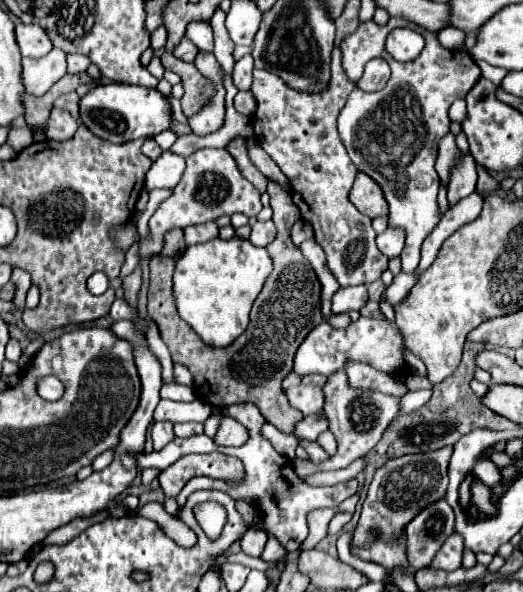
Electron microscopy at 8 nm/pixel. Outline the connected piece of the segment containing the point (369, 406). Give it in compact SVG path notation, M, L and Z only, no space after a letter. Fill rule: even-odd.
M335 373L333 377L329 377L329 383L327 383L327 387L323 387L323 393L325 393L323 411L329 413L329 429L337 437L339 451L327 461L317 463L317 465L311 465L309 459L296 457L292 460L292 466L299 477L313 475L319 469L343 469L349 463L353 463L355 459L365 457L371 451L371 447L383 437L385 429L389 427L389 423L399 413L399 399L383 395L383 393L377 393L377 391L355 391L355 389L349 387L349 381L347 381L345 373ZM337 421L345 421L345 423L349 421L351 425L349 427L335 427Z

